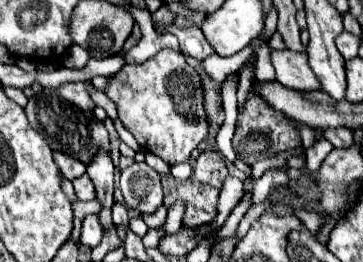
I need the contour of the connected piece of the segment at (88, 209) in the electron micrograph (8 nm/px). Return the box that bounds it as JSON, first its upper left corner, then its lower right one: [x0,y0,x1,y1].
[71,200,99,240]

